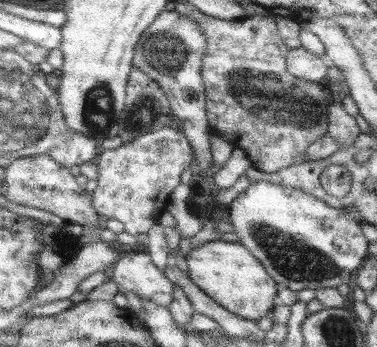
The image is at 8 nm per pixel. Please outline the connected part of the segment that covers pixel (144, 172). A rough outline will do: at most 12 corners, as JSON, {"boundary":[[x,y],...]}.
{"boundary":[[175,124],[99,149],[96,214],[145,234],[193,167]]}

